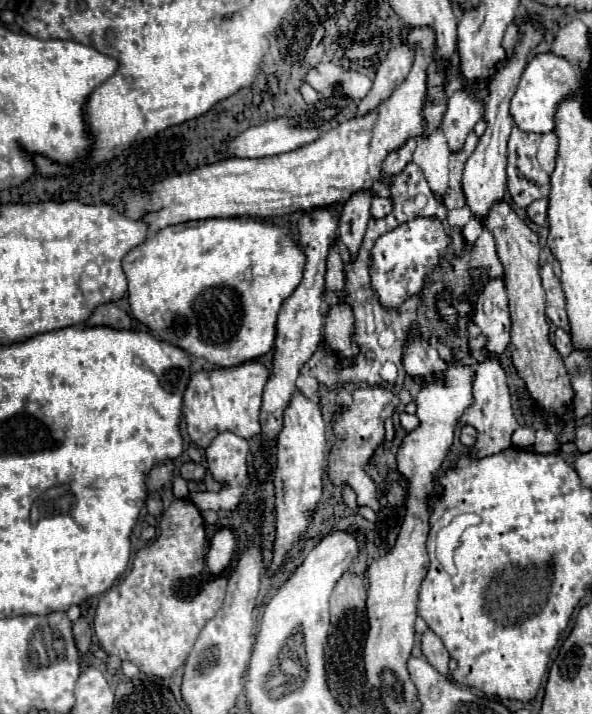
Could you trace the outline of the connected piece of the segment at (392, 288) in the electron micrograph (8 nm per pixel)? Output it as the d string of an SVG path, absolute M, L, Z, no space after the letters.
M415 218L411 222L401 224L399 228L383 234L371 252L371 284L373 290L379 294L381 304L385 306L399 306L407 296L417 294L423 288L425 276L441 264L443 252L449 244L449 236L445 234L443 226L435 218Z

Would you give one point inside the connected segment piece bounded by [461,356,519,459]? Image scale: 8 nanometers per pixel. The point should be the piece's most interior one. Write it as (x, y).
(492, 414)

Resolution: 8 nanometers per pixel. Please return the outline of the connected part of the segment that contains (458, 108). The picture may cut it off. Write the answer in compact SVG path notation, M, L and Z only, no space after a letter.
M471 84L471 86L463 86L447 100L443 130L451 152L459 152L459 148L463 148L467 134L481 120L485 96L487 96L487 86L477 90L475 84Z

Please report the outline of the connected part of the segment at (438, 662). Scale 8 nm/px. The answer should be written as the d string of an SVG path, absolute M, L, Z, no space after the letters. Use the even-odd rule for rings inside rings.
M425 630L425 634L421 636L421 648L423 648L423 654L425 658L429 660L429 664L439 670L443 676L449 678L449 652L445 650L443 642L439 640L439 636L435 636L431 630Z

